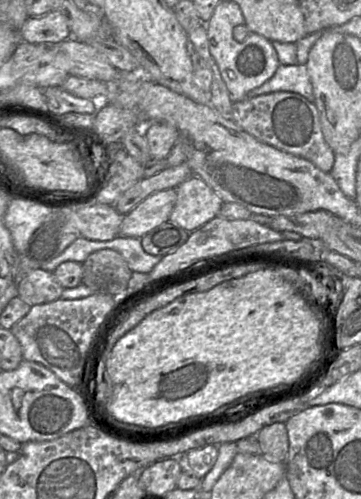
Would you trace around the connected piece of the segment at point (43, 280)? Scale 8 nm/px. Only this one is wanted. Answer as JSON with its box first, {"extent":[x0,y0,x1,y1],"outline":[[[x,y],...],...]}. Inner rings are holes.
{"extent":[17,268,63,306],"outline":[[[40,268],[26,273],[17,286],[18,297],[30,306],[60,299],[63,290],[53,272]]]}

